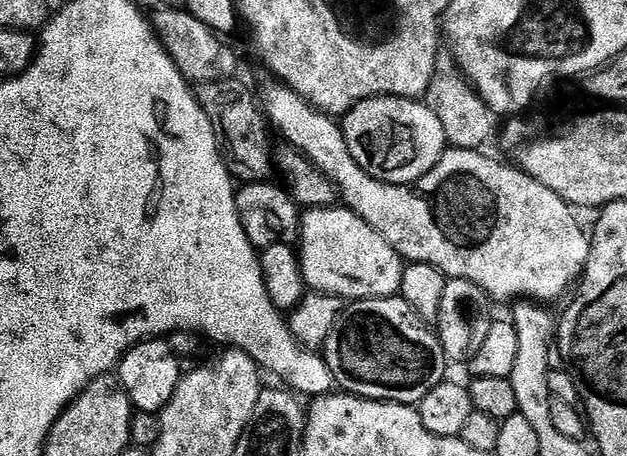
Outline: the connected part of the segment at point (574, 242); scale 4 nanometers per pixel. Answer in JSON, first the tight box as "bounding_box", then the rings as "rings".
{"bounding_box":[257,80,591,304],"rings":[[[267,80],[257,90],[257,102],[269,123],[284,138],[288,147],[303,154],[332,183],[342,205],[351,210],[369,228],[373,228],[392,246],[399,257],[408,263],[425,262],[446,275],[448,279],[460,278],[477,284],[488,298],[511,298],[551,304],[582,275],[589,260],[591,240],[588,231],[579,227],[572,207],[562,202],[545,184],[533,180],[524,170],[514,165],[506,166],[479,150],[444,149],[439,163],[425,176],[406,186],[378,182],[353,160],[349,148],[343,143],[340,123],[330,114],[310,106],[299,94],[278,80]]]}

